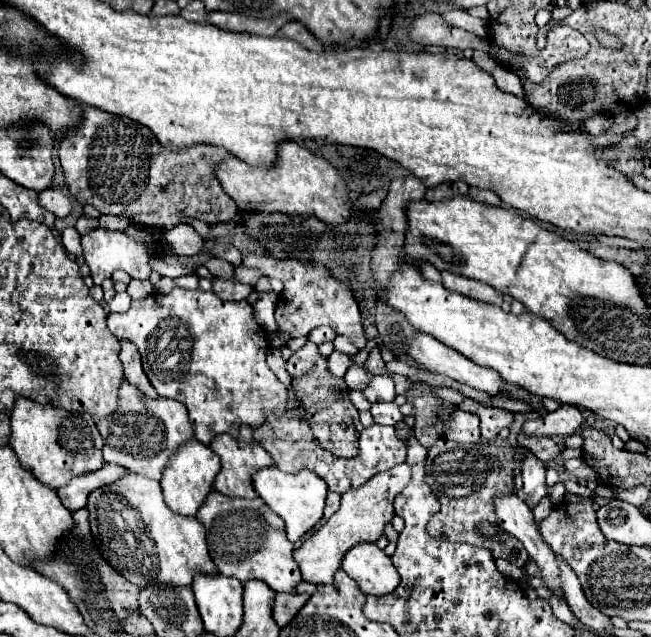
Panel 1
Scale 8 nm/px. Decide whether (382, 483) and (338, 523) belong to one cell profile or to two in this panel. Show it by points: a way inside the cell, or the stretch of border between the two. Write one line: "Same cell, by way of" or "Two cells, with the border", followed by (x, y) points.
Same cell, by way of (356, 501)

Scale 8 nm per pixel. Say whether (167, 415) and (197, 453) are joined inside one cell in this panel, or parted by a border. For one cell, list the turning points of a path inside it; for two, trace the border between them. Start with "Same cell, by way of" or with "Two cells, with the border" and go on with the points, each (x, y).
Two cells, with the border (160, 481), (171, 454), (174, 454), (175, 450), (181, 447), (181, 444), (184, 444), (187, 440), (192, 440), (194, 437)

